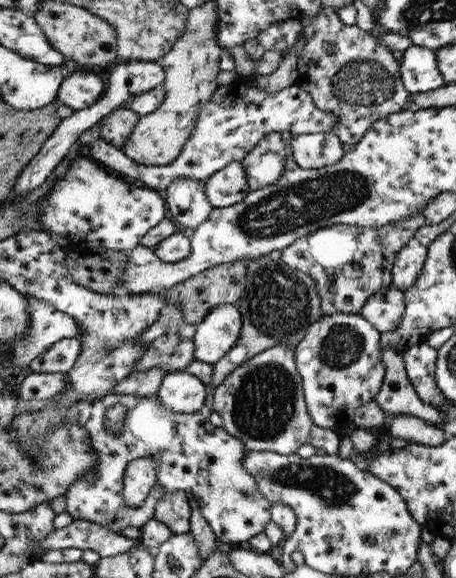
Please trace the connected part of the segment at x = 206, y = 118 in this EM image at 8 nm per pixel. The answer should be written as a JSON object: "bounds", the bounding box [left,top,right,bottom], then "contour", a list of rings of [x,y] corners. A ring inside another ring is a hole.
{"bounds":[85,75,337,192],"contour":[[[239,75],[239,77],[233,79],[231,83],[218,86],[213,96],[209,98],[209,102],[203,104],[203,107],[199,109],[199,114],[197,114],[197,119],[195,119],[195,125],[193,125],[193,130],[191,130],[191,134],[189,134],[189,138],[187,138],[183,150],[181,150],[181,155],[177,156],[177,159],[173,160],[170,164],[146,166],[135,163],[135,161],[123,153],[122,149],[107,143],[101,137],[85,145],[85,151],[91,155],[91,159],[103,163],[107,168],[111,168],[114,173],[123,175],[145,187],[164,192],[169,184],[173,183],[173,180],[179,178],[179,176],[205,182],[207,178],[211,177],[211,174],[223,169],[227,164],[235,160],[243,161],[243,158],[253,150],[253,146],[258,145],[259,140],[267,136],[268,133],[327,133],[331,132],[331,129],[337,125],[337,116],[331,111],[317,108],[313,103],[313,98],[304,88],[294,84],[276,93],[269,93],[265,91],[265,89],[261,89],[261,87],[253,87],[253,85],[251,85],[252,79],[253,77]]]}

